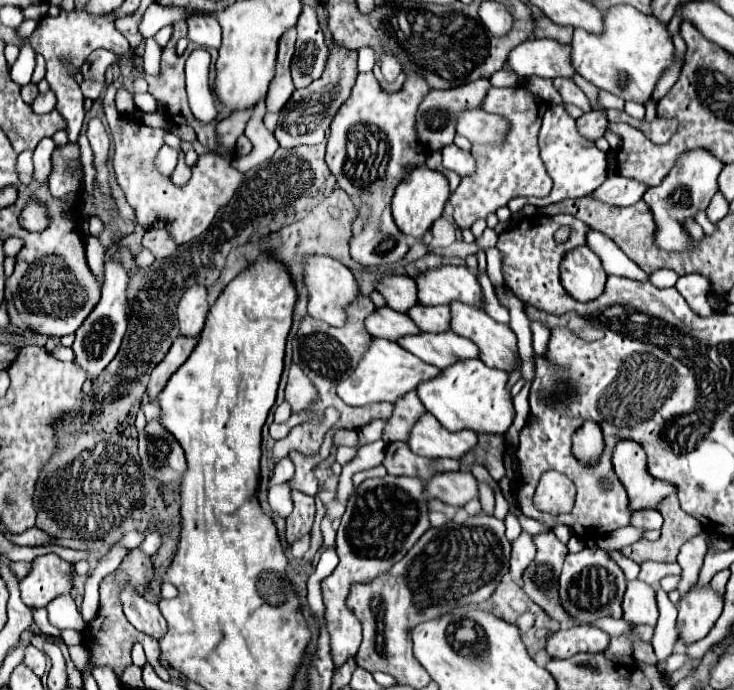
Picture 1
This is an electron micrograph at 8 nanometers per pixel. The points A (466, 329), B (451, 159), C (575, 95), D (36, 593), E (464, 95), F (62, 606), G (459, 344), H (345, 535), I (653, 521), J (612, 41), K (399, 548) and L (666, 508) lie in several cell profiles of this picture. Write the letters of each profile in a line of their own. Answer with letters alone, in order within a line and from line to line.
A
B
C
D
E
F
G
H K
I
J
L

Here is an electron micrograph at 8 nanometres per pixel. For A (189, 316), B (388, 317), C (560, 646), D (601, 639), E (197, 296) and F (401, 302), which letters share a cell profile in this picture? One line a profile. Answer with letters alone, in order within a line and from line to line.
A E
B
C D
F

